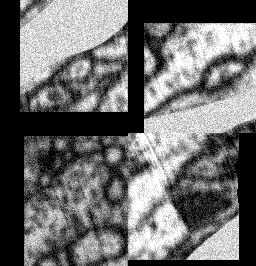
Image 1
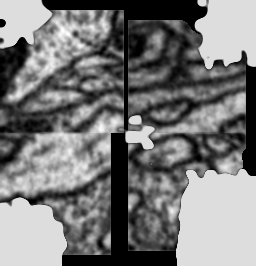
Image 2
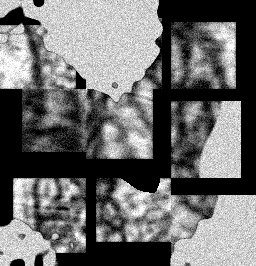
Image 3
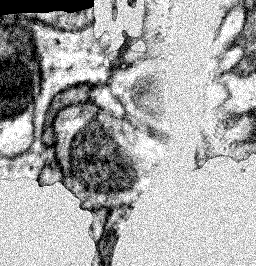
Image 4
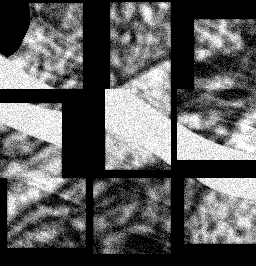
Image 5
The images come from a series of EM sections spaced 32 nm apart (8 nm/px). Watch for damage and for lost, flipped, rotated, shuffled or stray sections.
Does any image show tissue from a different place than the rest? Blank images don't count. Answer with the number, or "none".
4

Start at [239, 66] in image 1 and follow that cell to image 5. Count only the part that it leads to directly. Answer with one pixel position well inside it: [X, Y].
[78, 192]

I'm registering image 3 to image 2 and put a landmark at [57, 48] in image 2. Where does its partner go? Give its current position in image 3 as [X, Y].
[177, 228]

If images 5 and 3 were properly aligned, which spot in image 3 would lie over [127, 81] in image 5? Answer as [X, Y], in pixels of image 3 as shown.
[37, 223]

